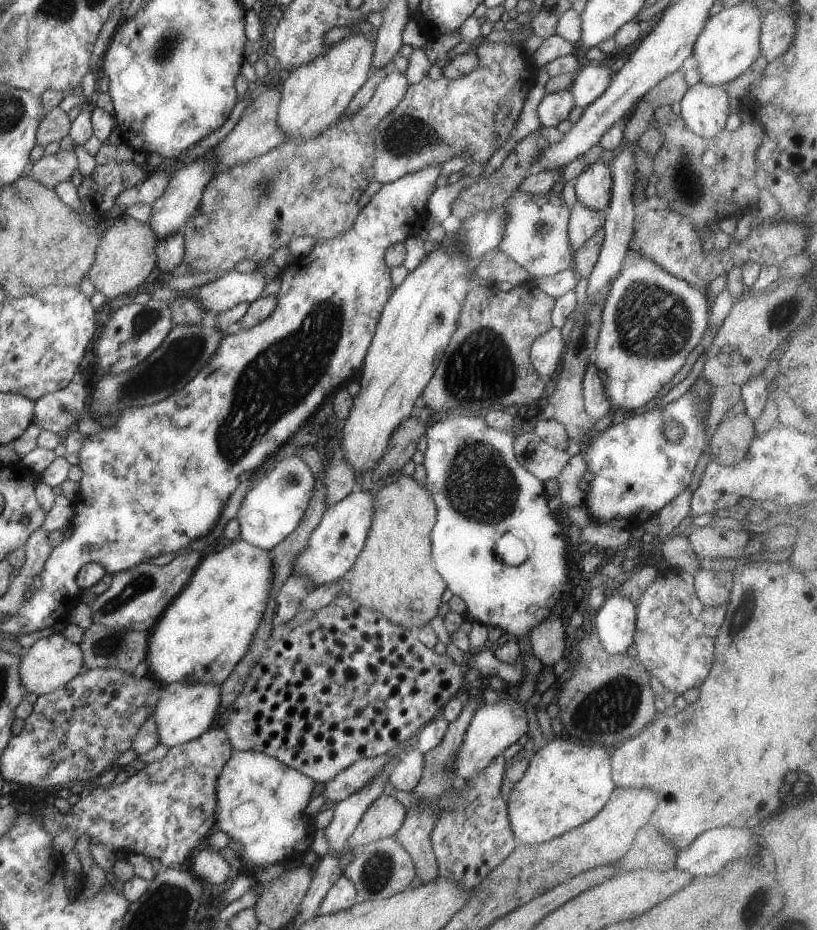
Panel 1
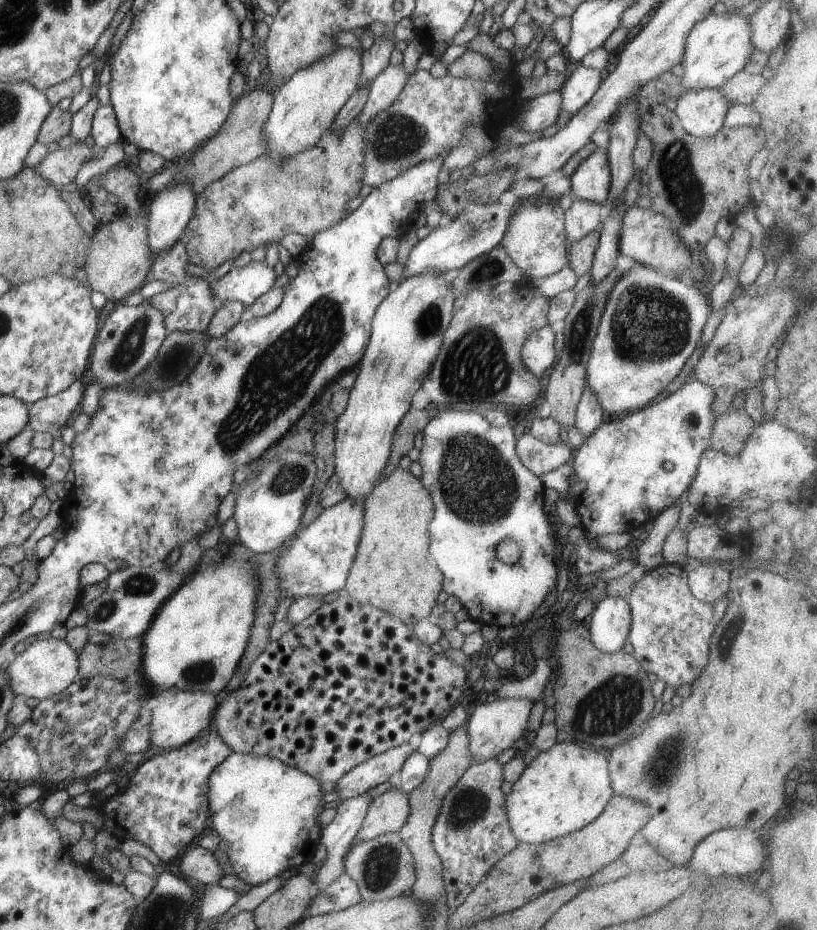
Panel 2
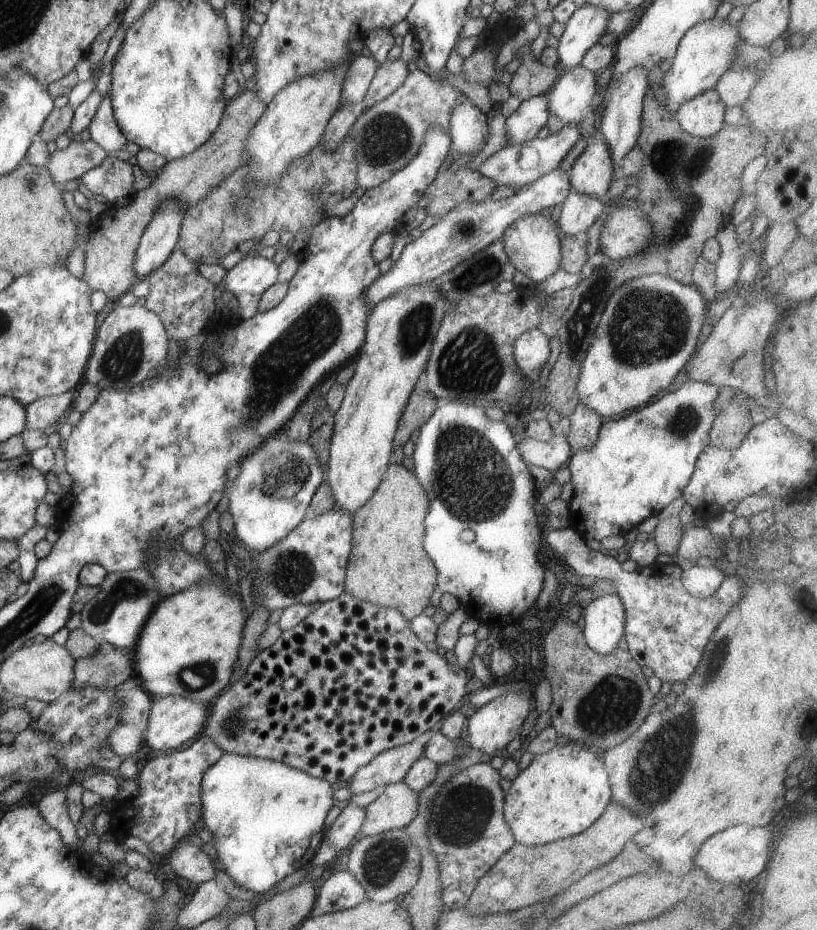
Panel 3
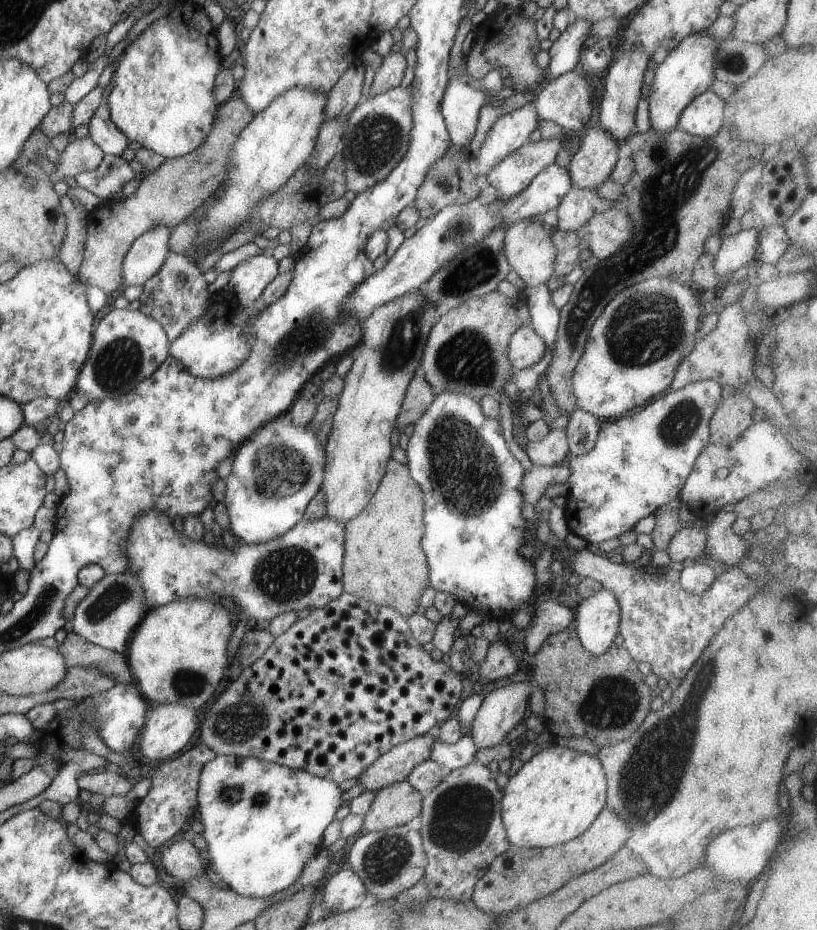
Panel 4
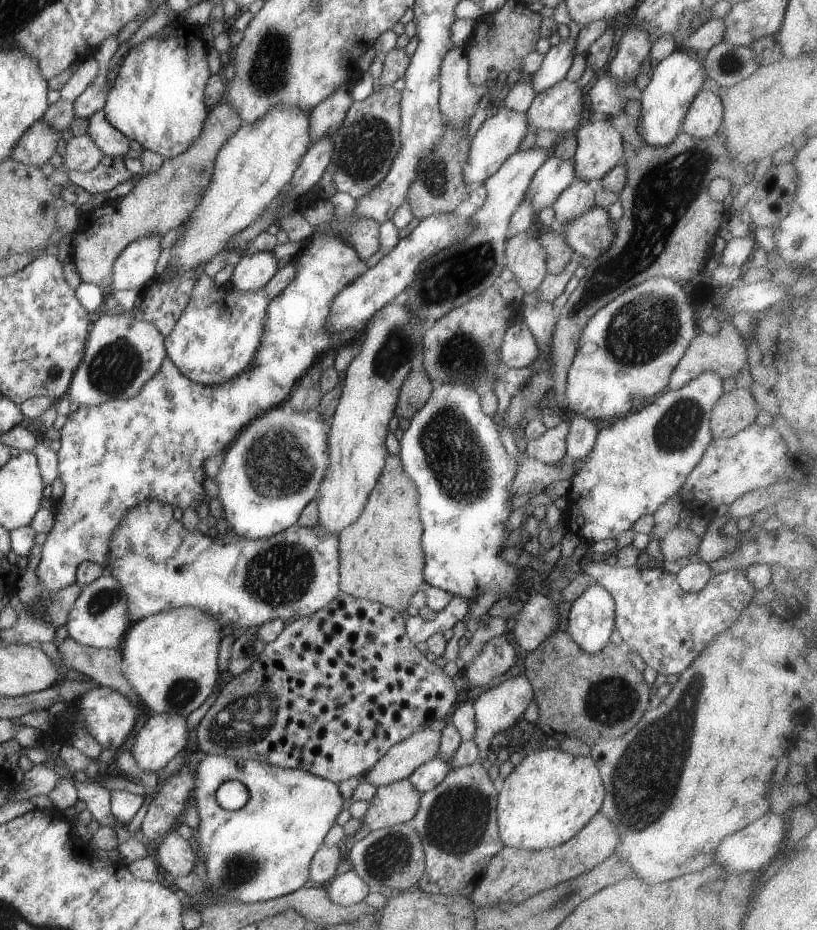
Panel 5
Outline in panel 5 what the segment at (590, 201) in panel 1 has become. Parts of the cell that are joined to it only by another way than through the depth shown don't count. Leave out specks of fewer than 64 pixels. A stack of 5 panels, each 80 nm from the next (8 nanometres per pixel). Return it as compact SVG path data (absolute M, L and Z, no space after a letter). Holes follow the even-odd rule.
M606 116L589 117L574 132L577 151L572 158L576 178L595 185L624 159L624 145L617 126Z

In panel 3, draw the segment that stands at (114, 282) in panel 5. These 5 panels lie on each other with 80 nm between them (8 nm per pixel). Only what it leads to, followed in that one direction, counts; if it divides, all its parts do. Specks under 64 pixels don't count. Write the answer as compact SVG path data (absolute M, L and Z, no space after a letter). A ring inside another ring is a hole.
M164 201L155 210L135 252L134 272L139 279L161 267L177 248L184 215L176 201Z

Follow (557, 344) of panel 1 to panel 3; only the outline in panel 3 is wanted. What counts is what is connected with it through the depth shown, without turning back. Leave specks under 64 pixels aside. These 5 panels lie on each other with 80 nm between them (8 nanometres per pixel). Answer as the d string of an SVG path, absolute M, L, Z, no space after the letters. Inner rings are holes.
M538 327L523 332L514 343L516 364L522 372L541 371L550 356L549 336Z

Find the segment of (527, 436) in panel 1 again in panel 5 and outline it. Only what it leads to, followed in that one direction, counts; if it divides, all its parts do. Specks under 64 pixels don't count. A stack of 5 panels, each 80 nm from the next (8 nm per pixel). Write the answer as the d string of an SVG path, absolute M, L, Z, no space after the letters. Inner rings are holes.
M569 418L554 428L548 429L538 440L529 441L525 456L547 465L565 461L564 440L569 433Z

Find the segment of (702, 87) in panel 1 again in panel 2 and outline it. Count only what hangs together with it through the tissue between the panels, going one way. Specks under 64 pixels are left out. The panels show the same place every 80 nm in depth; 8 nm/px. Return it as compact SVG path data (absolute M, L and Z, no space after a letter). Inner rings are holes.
M690 89L677 98L674 112L688 134L695 137L711 137L724 128L725 116L731 106L720 89Z

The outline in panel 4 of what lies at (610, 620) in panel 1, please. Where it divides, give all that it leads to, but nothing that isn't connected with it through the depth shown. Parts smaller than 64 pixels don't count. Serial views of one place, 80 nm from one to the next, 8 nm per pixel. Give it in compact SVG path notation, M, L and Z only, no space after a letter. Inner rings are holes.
M603 588L576 608L573 626L584 648L598 656L614 644L620 621L618 599Z

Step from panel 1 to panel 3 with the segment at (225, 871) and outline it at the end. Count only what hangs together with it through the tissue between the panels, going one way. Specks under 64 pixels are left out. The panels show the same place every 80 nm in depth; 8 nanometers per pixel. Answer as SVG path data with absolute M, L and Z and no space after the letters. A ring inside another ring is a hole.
M188 839L178 841L169 852L169 856L170 866L178 876L194 884L215 880L217 870L214 868L213 860Z

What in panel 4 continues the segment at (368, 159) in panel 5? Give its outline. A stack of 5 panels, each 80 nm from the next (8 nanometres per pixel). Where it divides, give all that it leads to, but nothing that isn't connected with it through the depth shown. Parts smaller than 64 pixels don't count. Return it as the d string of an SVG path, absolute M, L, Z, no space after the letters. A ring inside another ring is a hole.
M397 86L385 93L368 97L348 115L345 124L345 175L347 190L362 192L382 182L406 156L413 126L415 86Z

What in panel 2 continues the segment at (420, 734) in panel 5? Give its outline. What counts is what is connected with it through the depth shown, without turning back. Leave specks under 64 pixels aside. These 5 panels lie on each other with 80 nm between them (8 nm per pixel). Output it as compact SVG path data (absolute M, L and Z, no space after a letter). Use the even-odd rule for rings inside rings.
M402 743L385 753L373 756L342 775L342 778L335 782L333 791L338 792L339 801L345 801L372 790L388 779L395 780L396 774L414 751L409 743Z

